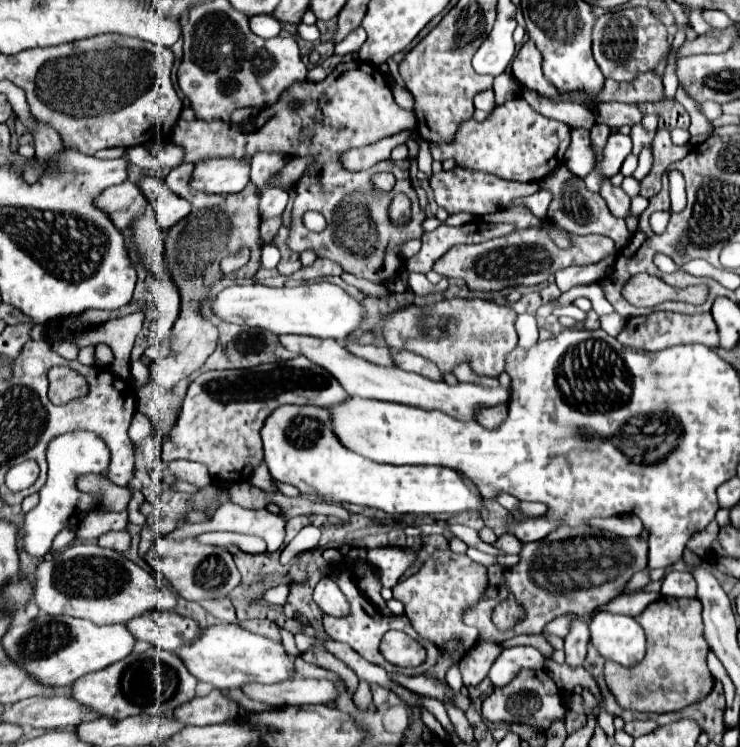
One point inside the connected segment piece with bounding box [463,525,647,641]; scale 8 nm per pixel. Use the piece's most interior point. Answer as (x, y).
(574, 569)

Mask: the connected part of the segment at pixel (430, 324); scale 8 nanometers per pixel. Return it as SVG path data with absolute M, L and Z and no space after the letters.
M443 299L427 305L417 305L417 303L405 303L403 307L395 309L385 317L385 323L381 327L381 335L385 343L391 349L405 349L419 353L433 361L443 373L451 373L455 367L455 361L471 361L471 371L477 375L487 375L487 377L499 377L503 371L497 371L497 363L503 363L507 353L517 347L517 331L513 327L515 321L515 311L505 305L497 305L493 301L485 299Z

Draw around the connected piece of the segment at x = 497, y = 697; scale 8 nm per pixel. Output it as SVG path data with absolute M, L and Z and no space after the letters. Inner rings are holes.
M521 669L505 687L495 687L495 691L483 701L481 713L493 723L525 723L539 731L547 731L555 721L565 719L567 705L563 703L563 693L545 669Z

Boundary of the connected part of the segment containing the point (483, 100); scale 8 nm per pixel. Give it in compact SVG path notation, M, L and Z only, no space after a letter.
M485 89L485 91L479 91L475 97L473 97L473 103L477 109L483 109L483 111L491 111L495 107L495 99L493 99L493 91L491 89Z

